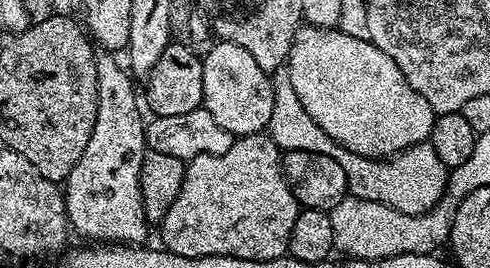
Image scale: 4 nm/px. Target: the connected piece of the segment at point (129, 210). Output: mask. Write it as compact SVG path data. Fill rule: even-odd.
M102 54L96 62L96 122L80 162L72 166L64 181L66 218L69 227L87 236L87 241L141 245L148 229L140 190L142 158L148 151L146 124L131 73L113 59L117 60Z

